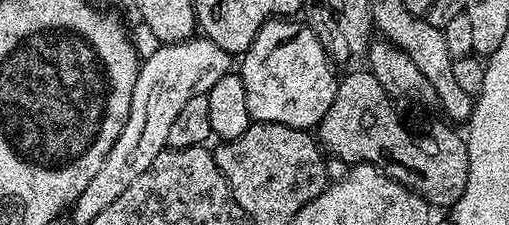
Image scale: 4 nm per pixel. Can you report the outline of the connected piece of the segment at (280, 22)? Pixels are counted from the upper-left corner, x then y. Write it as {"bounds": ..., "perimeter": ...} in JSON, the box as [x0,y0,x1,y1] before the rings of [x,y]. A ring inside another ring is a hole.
{"bounds":[238,18,338,130],"perimeter":[[[273,18],[264,23],[252,45],[242,54],[244,61],[240,68],[238,64],[238,75],[246,86],[246,106],[253,121],[312,130],[334,102],[338,76],[332,73],[333,61],[325,54],[316,35],[303,23],[296,22],[292,18]]]}

